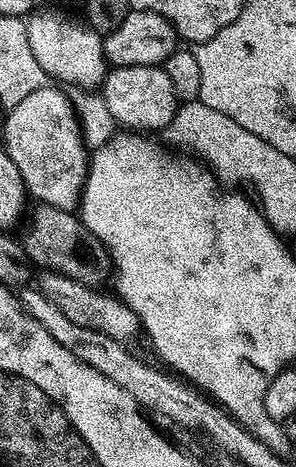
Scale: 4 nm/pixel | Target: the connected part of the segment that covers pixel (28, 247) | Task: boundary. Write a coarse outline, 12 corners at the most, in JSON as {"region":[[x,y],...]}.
{"region":[[34,205],[30,263],[96,287],[107,251],[73,210]]}

